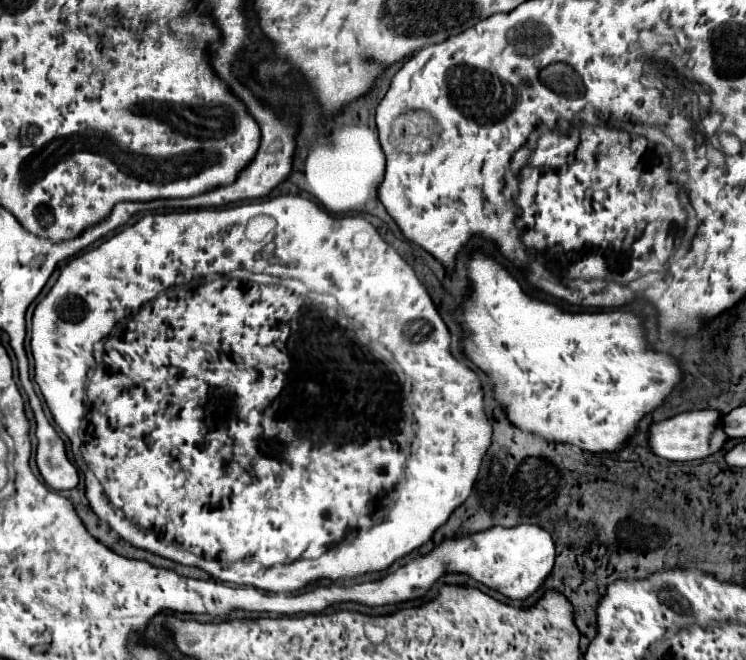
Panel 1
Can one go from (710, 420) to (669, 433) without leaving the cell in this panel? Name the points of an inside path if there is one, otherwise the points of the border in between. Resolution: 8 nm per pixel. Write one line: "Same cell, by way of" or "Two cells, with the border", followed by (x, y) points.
Same cell, by way of (693, 420), (684, 438)

